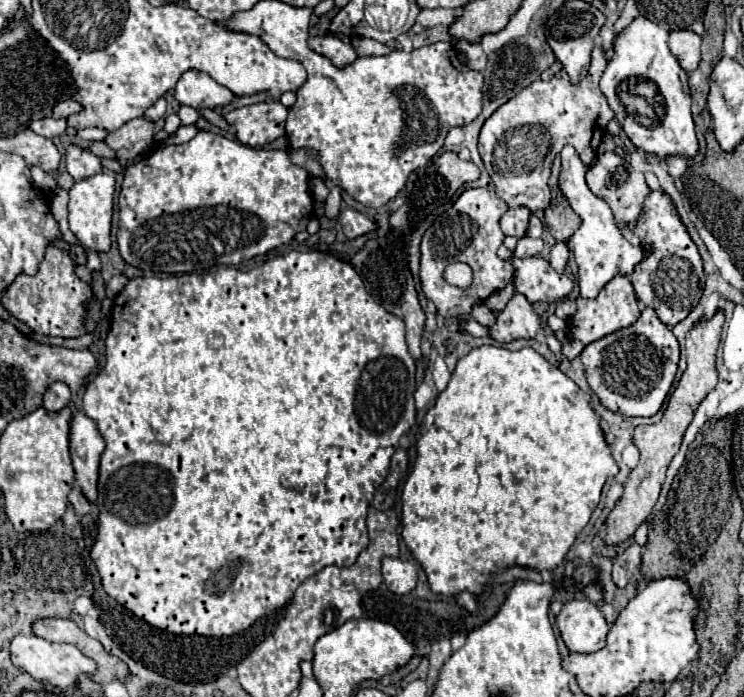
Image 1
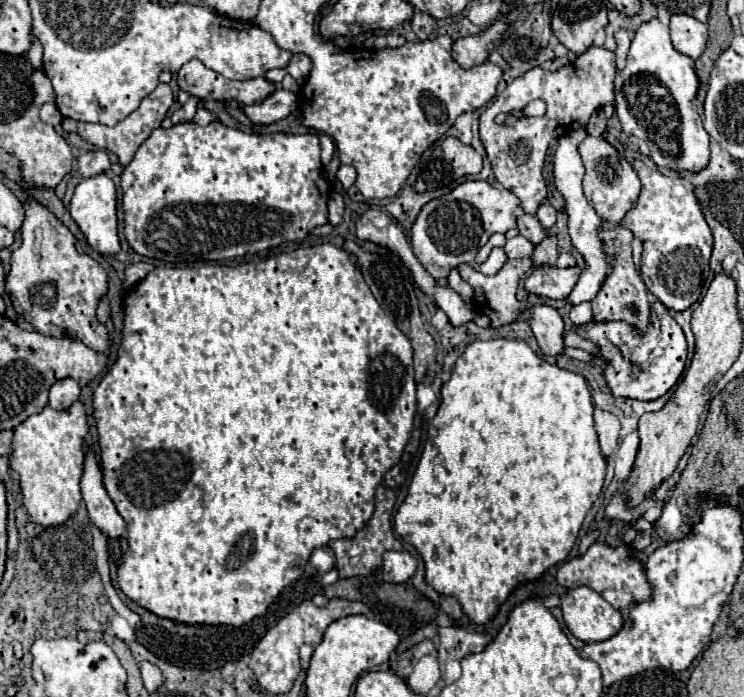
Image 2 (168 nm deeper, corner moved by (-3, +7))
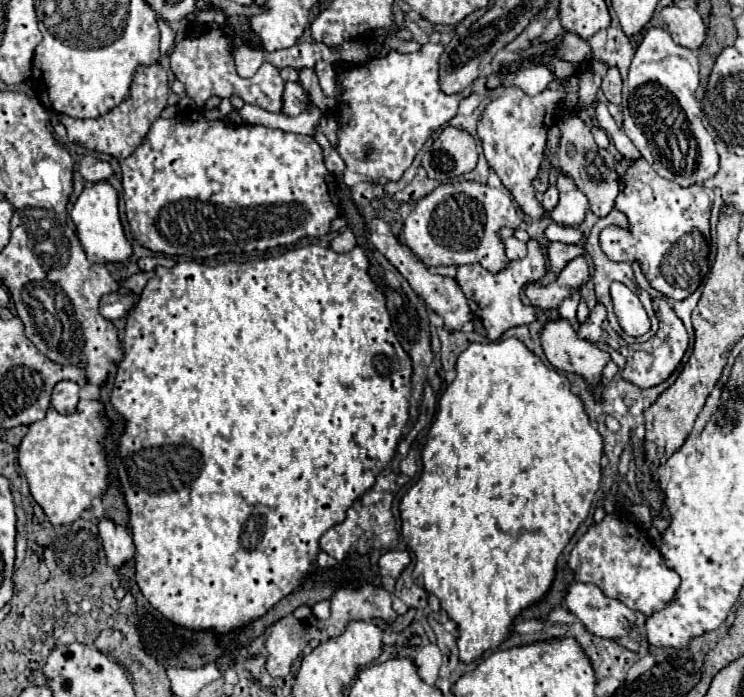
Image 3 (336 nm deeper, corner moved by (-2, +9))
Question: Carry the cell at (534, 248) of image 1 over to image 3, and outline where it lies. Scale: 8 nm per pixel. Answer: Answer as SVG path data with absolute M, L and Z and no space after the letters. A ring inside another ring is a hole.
M510 237L504 243L506 243L508 259L522 259L522 257L526 257L526 243L518 241L516 237Z

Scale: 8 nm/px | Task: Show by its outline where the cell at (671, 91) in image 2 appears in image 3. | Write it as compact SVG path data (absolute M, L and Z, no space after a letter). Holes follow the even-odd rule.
M648 29L638 45L628 79L622 87L624 125L622 131L638 147L652 169L680 187L702 185L718 171L718 153L712 135L700 119L700 105L694 97L698 89L698 57L672 41L666 29Z

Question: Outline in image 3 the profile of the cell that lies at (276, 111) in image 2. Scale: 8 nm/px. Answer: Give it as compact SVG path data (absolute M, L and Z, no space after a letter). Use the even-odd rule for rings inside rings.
M288 81L286 89L284 89L284 107L282 107L284 115L296 117L296 115L304 113L308 107L310 107L308 91L300 85L300 81L296 81L296 83Z

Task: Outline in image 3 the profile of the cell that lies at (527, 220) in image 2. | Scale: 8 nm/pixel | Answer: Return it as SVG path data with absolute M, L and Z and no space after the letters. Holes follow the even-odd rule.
M536 239L528 241L528 255L520 261L512 261L504 271L500 273L488 273L482 265L460 265L456 271L456 283L464 291L468 305L472 313L482 321L486 329L486 337L490 341L500 339L500 335L512 327L528 325L536 321L534 307L526 307L520 301L520 293L526 285L540 281L546 275L546 263L544 263L544 251Z

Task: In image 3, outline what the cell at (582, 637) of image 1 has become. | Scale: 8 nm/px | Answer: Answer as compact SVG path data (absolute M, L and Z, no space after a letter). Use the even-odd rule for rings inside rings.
M574 583L566 595L568 609L582 621L586 631L604 639L618 639L632 631L636 613L622 601L606 597L592 583Z

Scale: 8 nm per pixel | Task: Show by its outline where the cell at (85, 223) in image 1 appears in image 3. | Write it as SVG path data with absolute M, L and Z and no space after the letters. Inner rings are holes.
M86 183L70 217L76 225L80 245L92 263L124 263L132 255L132 245L124 235L118 215L118 193L110 183Z

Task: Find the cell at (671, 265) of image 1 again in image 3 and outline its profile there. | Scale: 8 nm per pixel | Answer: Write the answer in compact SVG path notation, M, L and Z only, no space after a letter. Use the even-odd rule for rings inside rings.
M636 159L622 177L622 189L616 197L616 209L628 217L628 229L605 228L600 235L602 251L614 262L638 263L656 291L682 301L702 283L700 273L708 273L712 199L712 189L680 187L656 175L644 159Z

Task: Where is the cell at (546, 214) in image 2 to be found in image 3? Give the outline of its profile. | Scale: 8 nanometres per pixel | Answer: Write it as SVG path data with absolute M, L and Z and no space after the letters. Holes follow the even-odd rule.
M550 185L550 187L546 189L546 193L544 193L542 205L544 205L546 211L550 211L550 209L556 207L556 203L558 203L558 189L556 189L556 185Z

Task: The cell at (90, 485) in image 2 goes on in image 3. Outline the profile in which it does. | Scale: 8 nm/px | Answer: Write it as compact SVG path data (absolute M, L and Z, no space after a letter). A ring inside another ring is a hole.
M100 519L98 527L100 527L102 545L104 545L104 551L106 551L106 561L108 561L110 567L118 569L134 557L132 535L124 527L120 527L120 525L116 525L108 519Z

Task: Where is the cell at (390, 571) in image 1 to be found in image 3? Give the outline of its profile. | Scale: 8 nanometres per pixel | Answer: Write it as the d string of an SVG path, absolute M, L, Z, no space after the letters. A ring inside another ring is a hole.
M396 549L386 551L378 561L378 571L380 571L382 577L388 577L388 575L398 577L406 569L408 563L410 563L408 551L396 551Z

